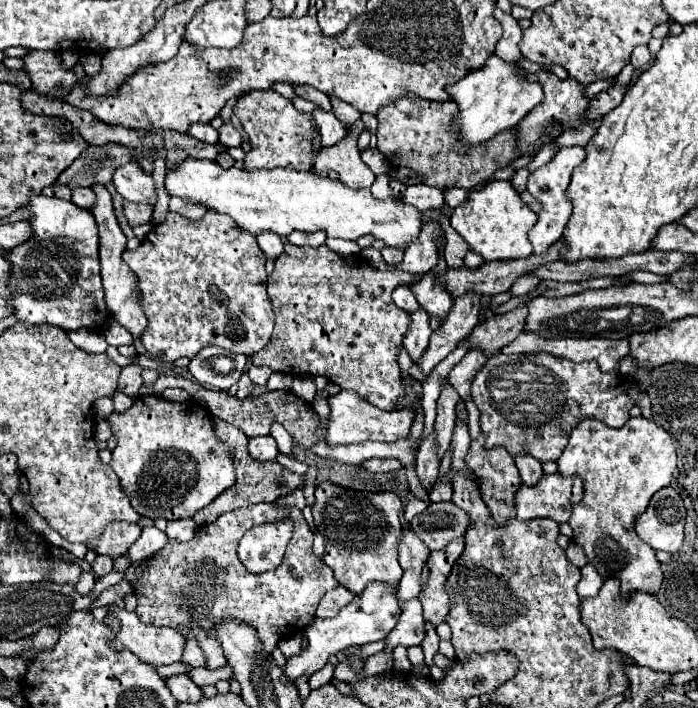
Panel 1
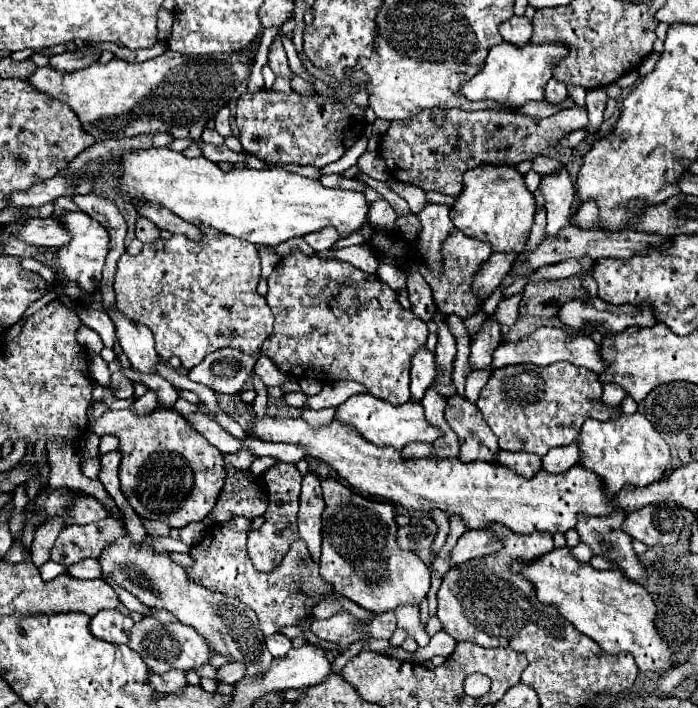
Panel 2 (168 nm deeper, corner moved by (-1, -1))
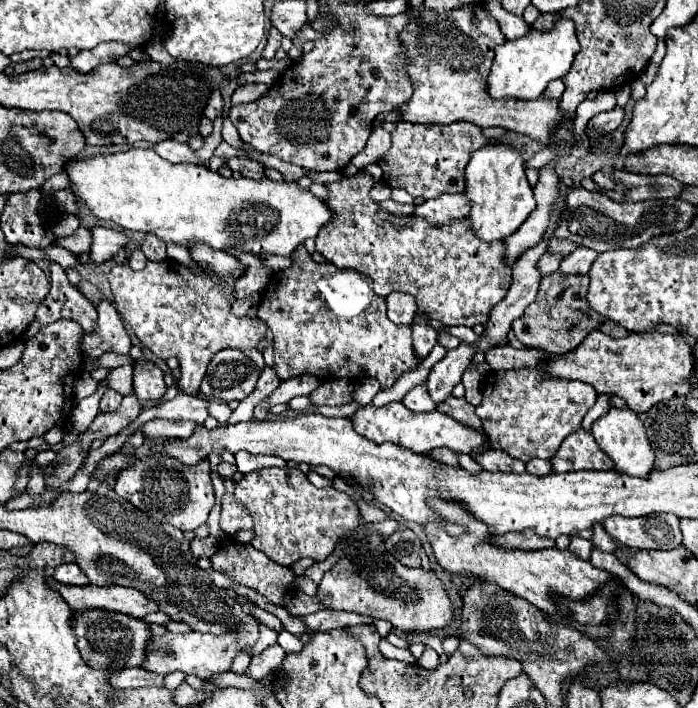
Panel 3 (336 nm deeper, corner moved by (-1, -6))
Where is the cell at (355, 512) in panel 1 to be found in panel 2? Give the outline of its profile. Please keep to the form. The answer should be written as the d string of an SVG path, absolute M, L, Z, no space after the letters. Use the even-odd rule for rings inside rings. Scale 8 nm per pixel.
M334 478L322 480L322 492L326 502L326 508L322 512L322 558L320 558L322 578L326 582L332 582L334 590L340 596L356 602L358 606L374 614L396 610L400 604L410 604L410 602L420 604L430 590L430 570L412 550L404 550L398 546L396 540L398 526L394 520L394 506L390 502L364 498L362 494L356 494L356 504L354 504L354 492Z

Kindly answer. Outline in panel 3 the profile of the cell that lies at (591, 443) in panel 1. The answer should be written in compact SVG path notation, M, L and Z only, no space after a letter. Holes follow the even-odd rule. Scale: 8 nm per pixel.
M612 407L606 415L602 415L592 425L592 435L600 449L614 461L616 471L632 475L632 477L646 477L654 467L654 449L646 439L646 431L638 415L630 409L616 409Z

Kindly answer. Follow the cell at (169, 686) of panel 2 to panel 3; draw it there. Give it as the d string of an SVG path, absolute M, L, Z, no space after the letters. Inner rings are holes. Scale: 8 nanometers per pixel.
M132 667L132 669L122 669L118 673L112 673L108 683L116 689L126 689L126 687L134 687L134 689L140 689L140 687L164 687L164 675L156 675L156 673L150 673L142 667Z

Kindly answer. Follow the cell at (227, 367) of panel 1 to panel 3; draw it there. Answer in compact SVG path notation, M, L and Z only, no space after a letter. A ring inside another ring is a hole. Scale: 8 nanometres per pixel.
M222 349L210 361L200 393L222 401L242 401L254 391L258 375L260 369L248 355L238 349Z

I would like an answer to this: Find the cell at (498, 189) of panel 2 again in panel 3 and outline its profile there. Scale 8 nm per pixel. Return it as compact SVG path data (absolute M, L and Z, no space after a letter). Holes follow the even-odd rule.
M488 143L480 151L472 153L466 167L466 195L472 201L472 229L484 241L502 241L512 235L526 217L534 211L536 199L524 173L522 153L504 143Z

